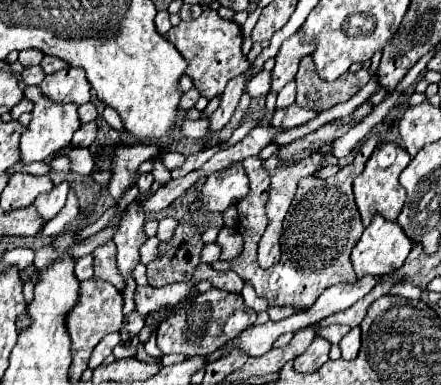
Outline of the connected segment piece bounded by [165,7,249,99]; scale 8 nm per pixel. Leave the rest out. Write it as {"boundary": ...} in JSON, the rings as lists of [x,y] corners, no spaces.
{"boundary":[[[207,7],[201,13],[201,17],[187,21],[187,23],[181,21],[179,25],[171,27],[165,33],[165,39],[169,43],[173,43],[175,49],[183,55],[183,59],[187,61],[185,75],[189,75],[193,79],[195,89],[207,99],[219,97],[229,79],[233,79],[249,69],[249,61],[241,53],[241,41],[243,41],[241,27],[235,21],[221,19],[217,15],[217,11],[211,7]]]}

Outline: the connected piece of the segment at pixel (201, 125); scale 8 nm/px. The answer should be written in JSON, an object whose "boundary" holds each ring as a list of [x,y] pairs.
{"boundary":[[[185,119],[181,123],[181,133],[189,139],[201,139],[205,133],[207,133],[207,125],[209,121],[207,119],[197,119],[197,121],[191,121],[191,119]]]}

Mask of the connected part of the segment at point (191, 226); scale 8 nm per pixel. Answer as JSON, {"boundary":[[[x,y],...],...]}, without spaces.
{"boundary":[[[179,223],[173,239],[159,243],[159,257],[147,263],[147,283],[163,287],[177,281],[193,281],[193,271],[201,263],[201,229],[197,223]]]}

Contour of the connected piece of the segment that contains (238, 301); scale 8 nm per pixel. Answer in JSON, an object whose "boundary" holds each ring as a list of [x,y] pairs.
{"boundary":[[[211,287],[205,295],[195,297],[191,303],[185,305],[185,309],[177,311],[177,315],[169,315],[159,329],[157,329],[157,347],[163,353],[185,353],[189,357],[205,357],[217,351],[217,347],[223,347],[231,339],[235,339],[241,331],[253,325],[253,319],[257,313],[245,305],[243,297],[239,293],[229,293]]]}

